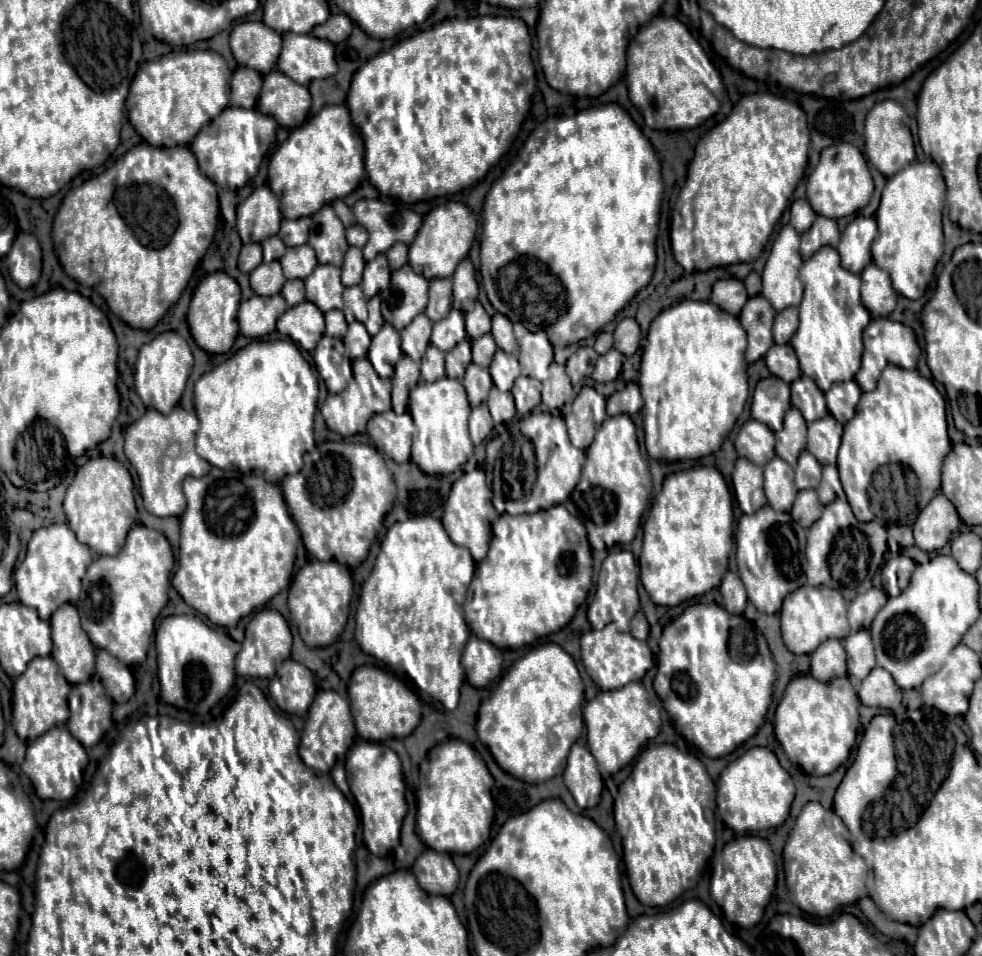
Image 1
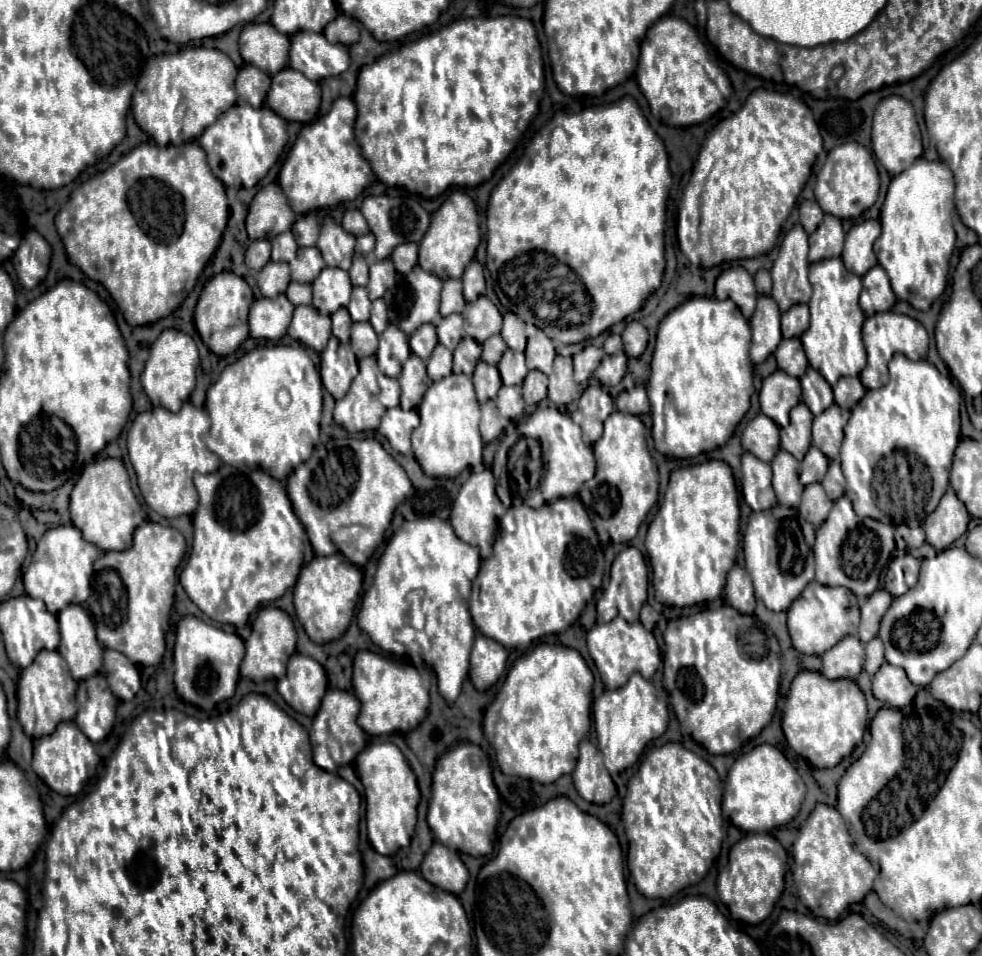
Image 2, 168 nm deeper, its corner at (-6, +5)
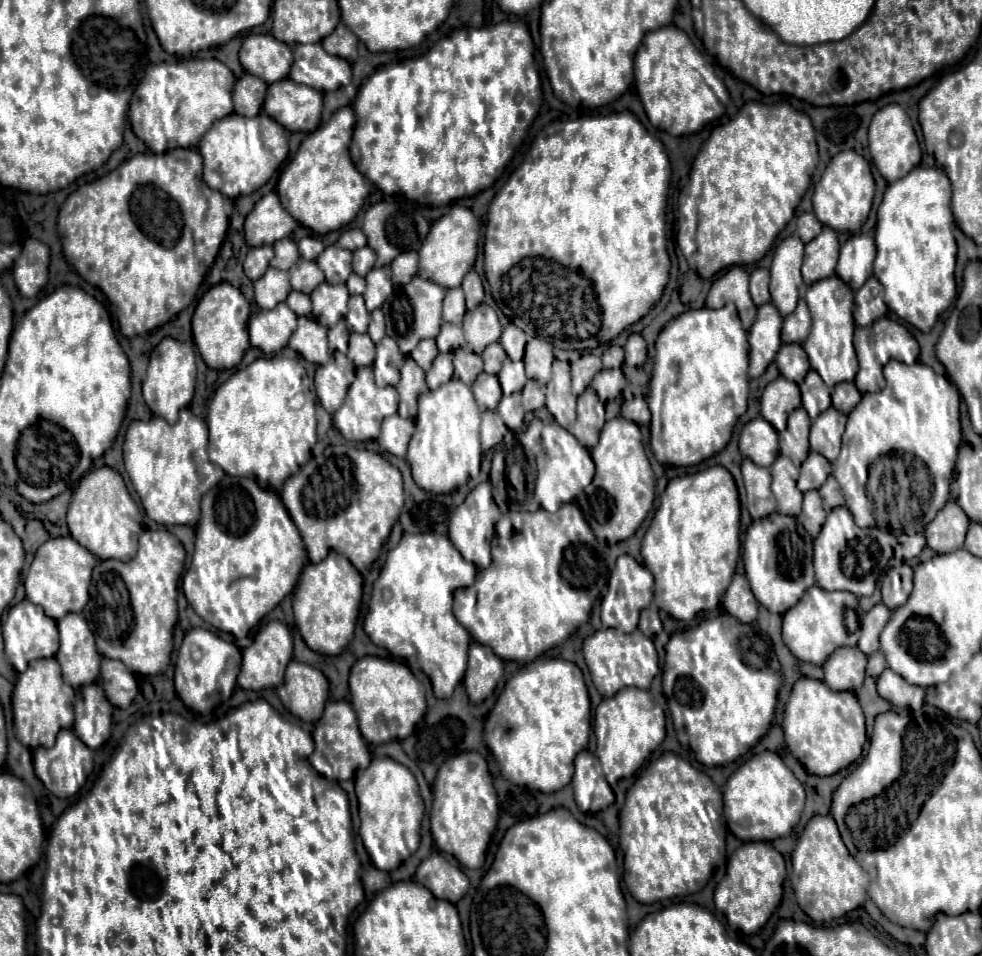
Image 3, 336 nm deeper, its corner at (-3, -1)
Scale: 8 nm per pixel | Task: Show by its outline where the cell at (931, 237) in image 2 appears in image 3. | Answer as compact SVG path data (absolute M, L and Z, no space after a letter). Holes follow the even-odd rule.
M916 166L908 176L890 184L884 192L878 208L876 224L876 260L874 276L884 286L884 302L889 311L906 320L920 332L930 332L938 316L956 299L957 286L954 280L956 268L955 221L951 210L951 183L942 168Z

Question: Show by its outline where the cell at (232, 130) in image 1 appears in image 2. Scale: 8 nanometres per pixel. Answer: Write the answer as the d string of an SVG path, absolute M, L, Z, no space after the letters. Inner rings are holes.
M235 104L223 112L215 124L207 126L199 136L201 148L207 152L211 172L225 184L237 188L253 188L277 162L287 144L287 124L269 106L259 110L247 104Z

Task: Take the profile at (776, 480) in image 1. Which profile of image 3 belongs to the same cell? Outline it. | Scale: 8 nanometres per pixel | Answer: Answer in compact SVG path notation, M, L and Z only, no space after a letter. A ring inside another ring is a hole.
M778 456L770 466L772 492L778 502L778 512L784 516L798 516L802 508L802 492L796 488L798 468L786 456Z

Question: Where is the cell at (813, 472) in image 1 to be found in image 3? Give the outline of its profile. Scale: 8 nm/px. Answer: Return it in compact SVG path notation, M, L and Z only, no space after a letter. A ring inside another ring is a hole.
M810 452L808 458L806 458L806 462L800 468L798 488L802 492L818 490L826 482L826 478L828 478L830 472L832 472L832 464L824 456L820 456L816 452Z

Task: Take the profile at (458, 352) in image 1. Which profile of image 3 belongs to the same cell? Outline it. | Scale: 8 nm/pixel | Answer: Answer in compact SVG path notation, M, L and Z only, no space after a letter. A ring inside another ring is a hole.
M462 348L454 352L454 378L470 386L480 372L482 372L482 358L478 354L466 352Z

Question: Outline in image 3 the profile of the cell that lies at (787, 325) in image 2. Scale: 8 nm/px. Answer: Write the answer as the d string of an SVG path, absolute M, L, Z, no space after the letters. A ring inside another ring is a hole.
M800 294L796 312L792 312L792 316L784 318L784 326L782 326L782 342L796 342L802 344L808 338L808 332L812 328L812 318L808 312L808 306L804 302L804 296Z

